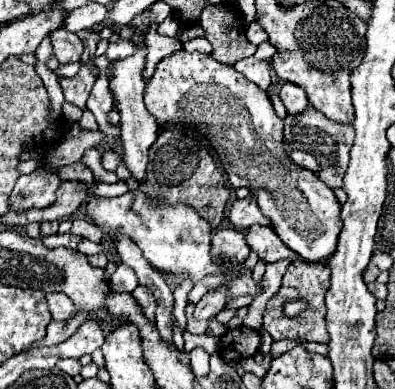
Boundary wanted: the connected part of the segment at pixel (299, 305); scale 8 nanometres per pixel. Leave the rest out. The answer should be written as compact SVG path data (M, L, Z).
M292 300L292 302L284 302L284 314L288 318L296 318L306 310L308 302L306 300Z

